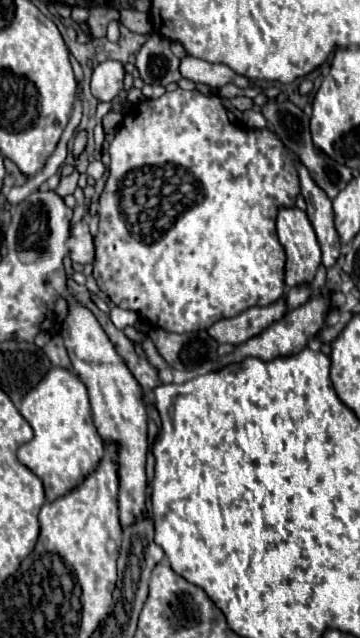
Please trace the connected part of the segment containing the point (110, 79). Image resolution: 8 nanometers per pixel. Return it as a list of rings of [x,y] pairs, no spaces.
[[[105,60],[93,70],[91,76],[91,94],[99,102],[111,102],[123,90],[123,64],[115,64],[115,60]]]

